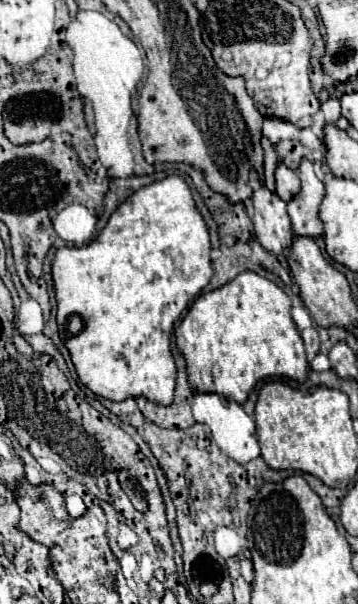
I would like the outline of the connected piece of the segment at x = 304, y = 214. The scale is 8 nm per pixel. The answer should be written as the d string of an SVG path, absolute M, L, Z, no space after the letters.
M309 160L301 162L299 180L301 180L301 192L287 204L291 228L293 228L295 236L305 236L305 238L317 240L323 236L323 224L321 224L317 212L319 212L319 204L325 196L325 186L315 176L313 164Z

